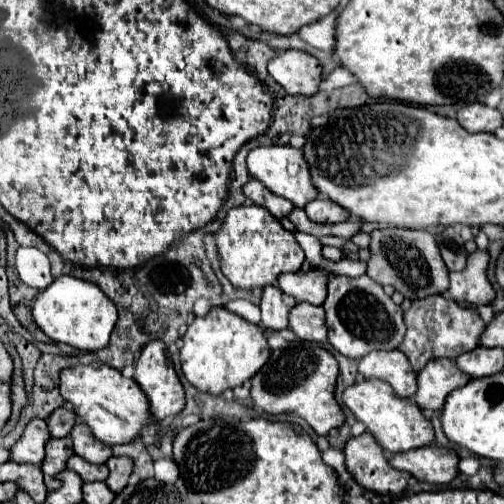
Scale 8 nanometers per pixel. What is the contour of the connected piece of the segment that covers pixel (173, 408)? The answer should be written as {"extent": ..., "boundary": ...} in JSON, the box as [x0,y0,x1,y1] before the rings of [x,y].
{"extent":[133,341,185,421],"boundary":[[[151,341],[143,347],[133,379],[141,385],[151,403],[155,421],[175,417],[185,407],[185,391],[163,341]]]}

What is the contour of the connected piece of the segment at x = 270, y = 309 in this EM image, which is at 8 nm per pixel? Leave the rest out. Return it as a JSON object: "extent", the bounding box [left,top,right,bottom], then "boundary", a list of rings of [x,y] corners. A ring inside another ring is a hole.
{"extent":[261,285,297,331],"boundary":[[[267,285],[261,297],[261,323],[269,331],[281,331],[289,325],[289,311],[297,301],[291,295],[285,295],[279,287]]]}

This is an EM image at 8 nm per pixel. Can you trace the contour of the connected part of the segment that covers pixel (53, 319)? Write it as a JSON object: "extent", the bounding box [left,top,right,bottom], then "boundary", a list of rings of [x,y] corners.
{"extent":[33,277,117,351],"boundary":[[[57,277],[45,291],[41,291],[33,303],[33,317],[41,331],[57,343],[67,343],[79,351],[99,351],[109,343],[109,335],[117,323],[117,307],[107,295],[93,283],[81,281],[77,277]]]}

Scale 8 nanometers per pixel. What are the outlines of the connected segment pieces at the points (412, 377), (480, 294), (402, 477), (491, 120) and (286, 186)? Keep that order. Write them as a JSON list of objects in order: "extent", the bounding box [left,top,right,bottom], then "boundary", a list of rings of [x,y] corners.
[{"extent":[359,349,417,397],"boundary":[[[399,349],[371,351],[359,361],[359,373],[367,379],[387,381],[399,397],[413,397],[417,391],[417,373]]]},{"extent":[447,249,495,307],"boundary":[[[477,249],[467,257],[467,265],[463,271],[449,273],[451,287],[447,293],[455,301],[463,301],[473,307],[491,303],[495,299],[495,289],[487,279],[487,267],[489,267],[489,253]]]},{"extent":[345,433,409,495],"boundary":[[[371,433],[351,437],[345,443],[345,465],[359,485],[381,495],[399,495],[405,491],[409,473],[389,465],[383,447]]]},{"extent":[457,103,503,133],"boundary":[[[469,103],[459,109],[457,121],[469,133],[495,133],[495,129],[501,127],[503,117],[497,109],[491,109],[485,103]]]},{"extent":[247,145,319,207],"boundary":[[[279,145],[257,147],[249,153],[247,165],[249,165],[249,173],[255,179],[259,179],[267,189],[271,189],[271,193],[289,199],[295,207],[305,207],[309,201],[319,197],[319,191],[311,181],[309,165],[305,161],[301,149],[295,149],[295,147],[289,147],[289,145],[283,145],[283,147],[279,147]]]}]

